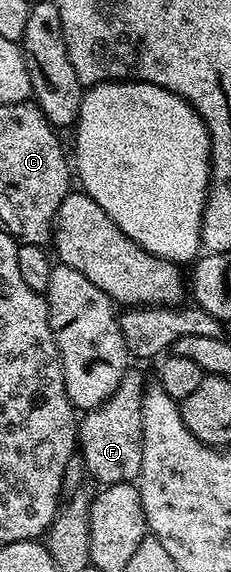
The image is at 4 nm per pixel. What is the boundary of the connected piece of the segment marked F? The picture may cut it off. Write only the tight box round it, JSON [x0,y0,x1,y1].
[78,378,142,487]

